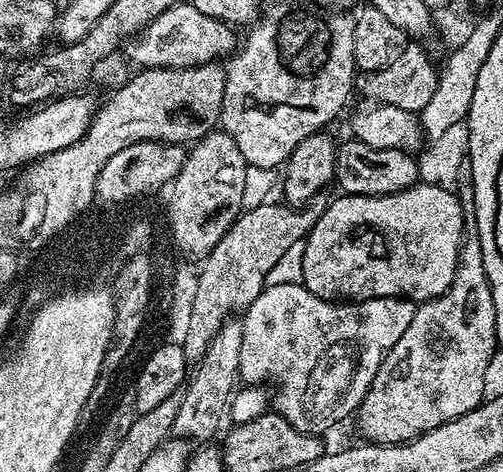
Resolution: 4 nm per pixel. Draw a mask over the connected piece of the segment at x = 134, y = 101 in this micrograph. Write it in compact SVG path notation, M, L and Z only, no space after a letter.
M205 62L199 66L184 68L142 68L134 73L138 74L132 75L130 79L127 77L111 93L115 94L110 100L97 109L85 136L76 144L58 152L58 184L54 184L54 218L58 216L59 227L79 210L80 202L93 196L95 178L101 172L102 165L114 153L137 142L193 144L219 125L224 104L226 71L218 62Z

